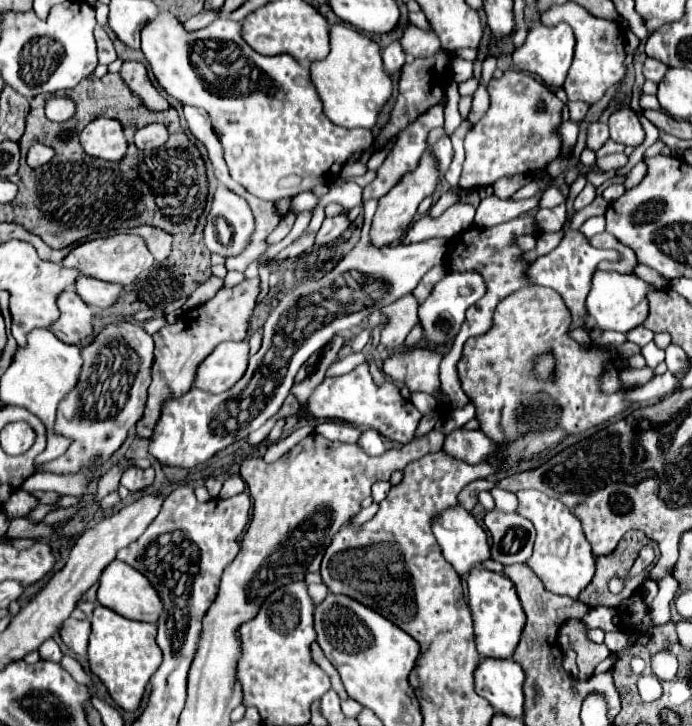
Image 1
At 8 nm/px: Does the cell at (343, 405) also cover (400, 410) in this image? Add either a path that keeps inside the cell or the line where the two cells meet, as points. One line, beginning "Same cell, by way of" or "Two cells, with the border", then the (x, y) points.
Same cell, by way of (370, 409)

